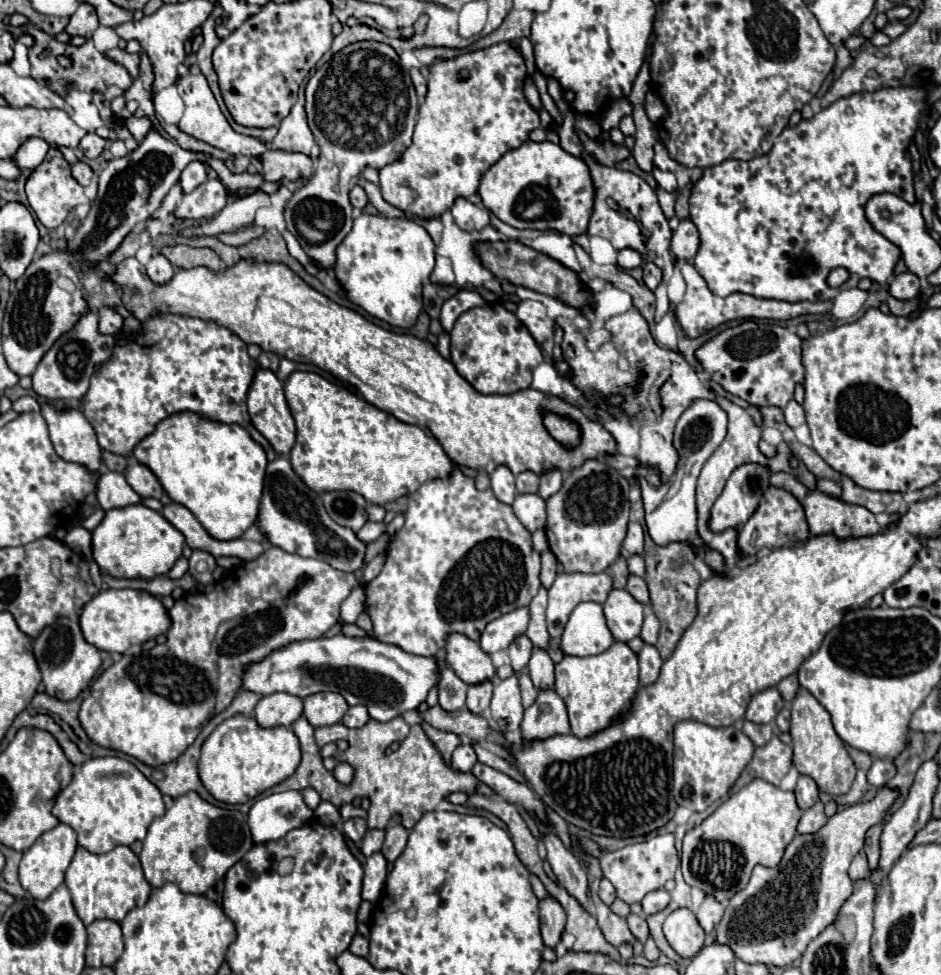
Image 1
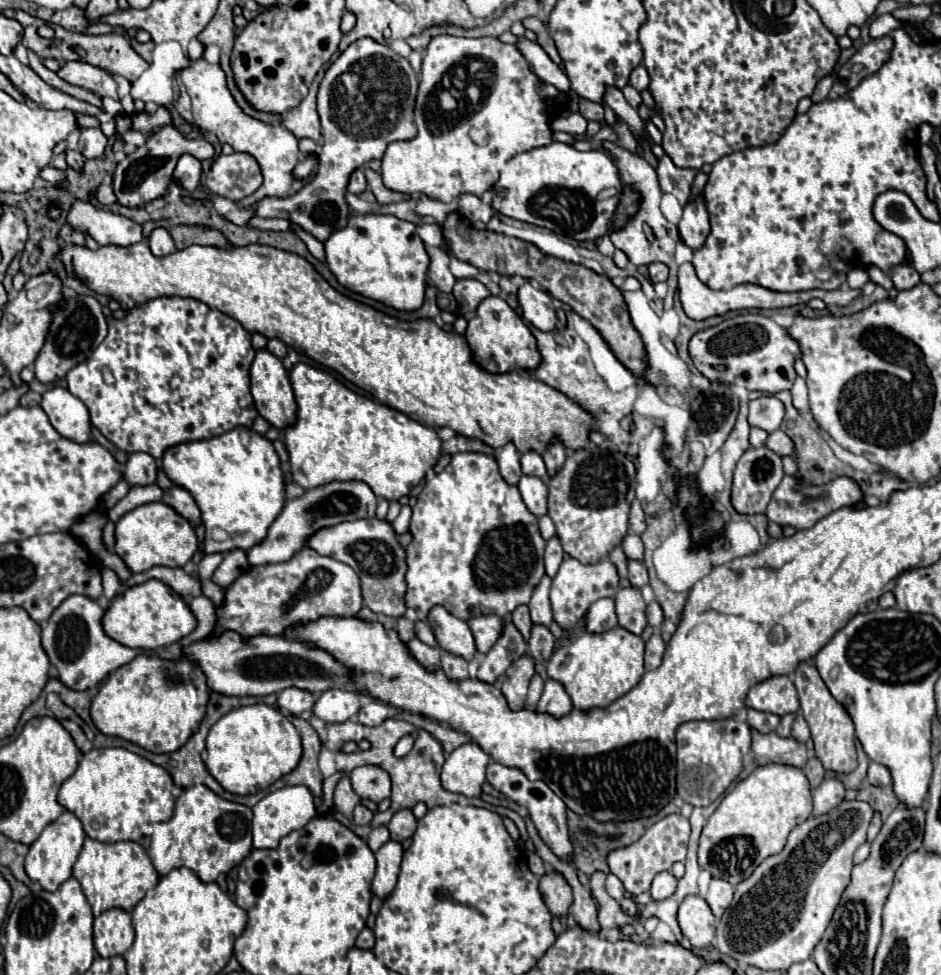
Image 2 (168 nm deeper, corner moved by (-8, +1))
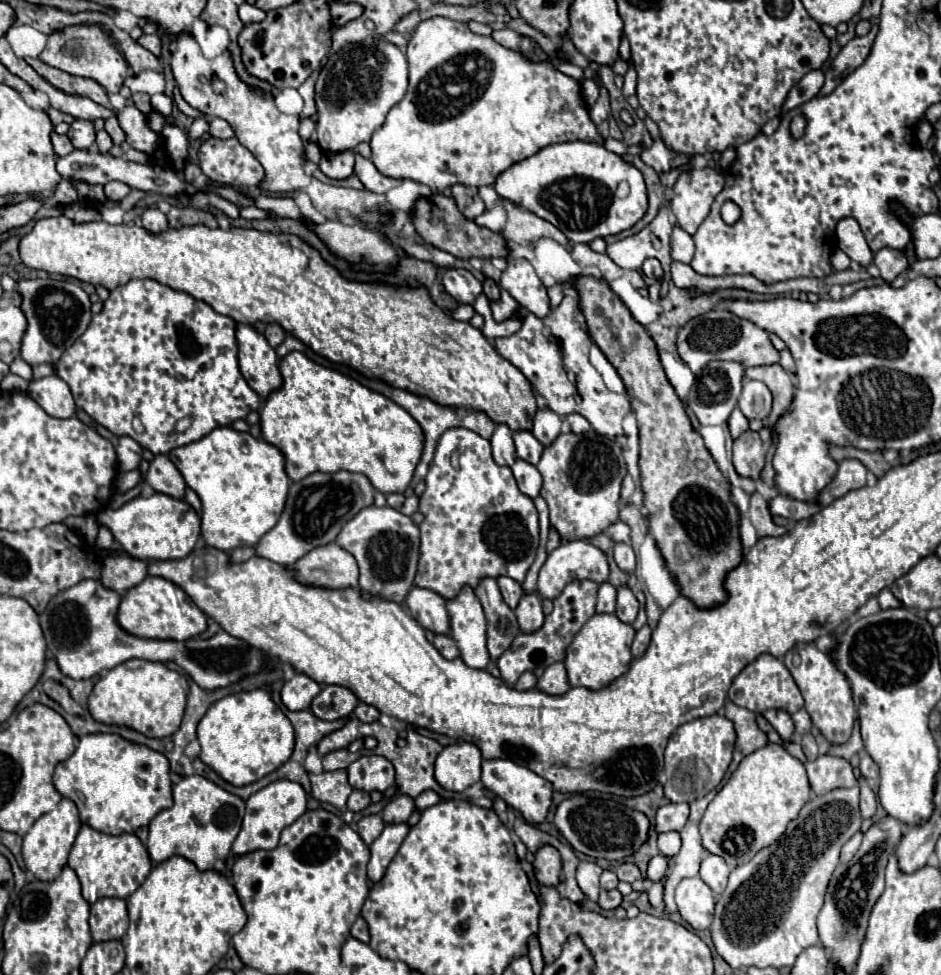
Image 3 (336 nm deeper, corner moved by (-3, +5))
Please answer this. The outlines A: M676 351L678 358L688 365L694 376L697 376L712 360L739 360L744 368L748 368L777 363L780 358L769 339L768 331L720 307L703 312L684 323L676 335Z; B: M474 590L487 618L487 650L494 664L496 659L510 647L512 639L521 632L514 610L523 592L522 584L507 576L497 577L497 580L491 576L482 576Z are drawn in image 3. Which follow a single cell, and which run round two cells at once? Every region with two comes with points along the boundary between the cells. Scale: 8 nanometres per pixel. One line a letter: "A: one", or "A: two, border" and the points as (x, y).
A: one
B: two, border (497, 580), (496, 584), (502, 599), (513, 610)

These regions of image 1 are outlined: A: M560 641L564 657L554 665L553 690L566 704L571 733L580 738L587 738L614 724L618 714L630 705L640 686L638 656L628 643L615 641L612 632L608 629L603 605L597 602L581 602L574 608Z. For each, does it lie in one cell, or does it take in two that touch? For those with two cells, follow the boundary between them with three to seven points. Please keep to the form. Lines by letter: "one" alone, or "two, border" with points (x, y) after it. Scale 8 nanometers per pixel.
A: two, border (615, 641), (599, 653), (583, 656), (564, 654)

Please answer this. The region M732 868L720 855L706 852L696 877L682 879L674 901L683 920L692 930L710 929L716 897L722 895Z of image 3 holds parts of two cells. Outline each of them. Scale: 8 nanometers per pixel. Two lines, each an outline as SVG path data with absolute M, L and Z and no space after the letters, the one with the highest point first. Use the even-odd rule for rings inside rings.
M706 852L704 859L701 860L698 876L714 891L714 896L718 897L722 895L731 871L732 868L727 865L726 859L720 855Z
M700 876L682 879L674 891L678 912L692 930L710 929L715 899L714 891Z

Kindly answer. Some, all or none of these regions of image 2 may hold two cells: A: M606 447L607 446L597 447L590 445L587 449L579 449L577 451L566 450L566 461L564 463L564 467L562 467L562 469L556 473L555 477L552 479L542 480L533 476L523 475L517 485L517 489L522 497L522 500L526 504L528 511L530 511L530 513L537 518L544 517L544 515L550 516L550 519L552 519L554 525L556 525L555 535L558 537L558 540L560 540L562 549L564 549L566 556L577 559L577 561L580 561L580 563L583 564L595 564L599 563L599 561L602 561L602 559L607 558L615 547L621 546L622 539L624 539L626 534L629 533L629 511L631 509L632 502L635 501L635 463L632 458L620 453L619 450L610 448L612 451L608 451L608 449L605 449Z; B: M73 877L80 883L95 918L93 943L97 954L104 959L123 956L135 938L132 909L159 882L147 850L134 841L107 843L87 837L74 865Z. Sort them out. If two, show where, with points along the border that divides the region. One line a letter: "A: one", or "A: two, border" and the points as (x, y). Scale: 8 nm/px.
A: two, border (545, 480), (544, 482), (548, 489), (547, 514)
B: two, border (130, 912), (117, 907), (108, 908), (95, 918)

